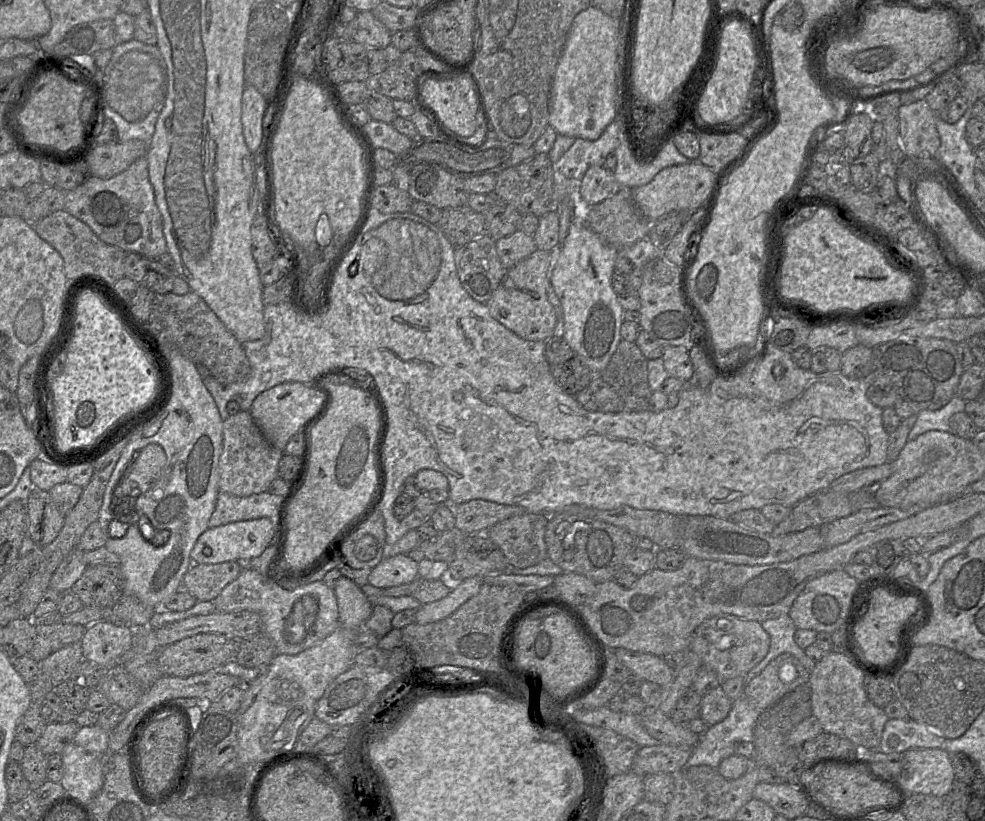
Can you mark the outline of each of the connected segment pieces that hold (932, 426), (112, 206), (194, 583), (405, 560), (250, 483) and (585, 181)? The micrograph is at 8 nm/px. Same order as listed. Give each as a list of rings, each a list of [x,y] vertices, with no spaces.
[[[954,396],[948,404],[938,410],[922,410],[917,414],[917,419],[908,434],[908,441],[914,440],[919,435],[931,431],[950,431],[949,419],[957,412],[963,412],[967,401]]]
[[[146,154],[115,176],[99,178],[92,175],[85,183],[67,191],[64,210],[88,225],[102,241],[126,253],[158,259],[167,251],[163,219],[150,182]]]
[[[237,561],[218,564],[197,564],[183,576],[185,589],[198,601],[213,601],[222,589],[234,581],[242,565]]]
[[[407,554],[383,558],[368,575],[368,583],[384,589],[414,581],[418,578],[418,562]]]
[[[240,411],[223,422],[223,451],[219,459],[219,491],[247,497],[265,492],[277,478],[284,451],[271,445],[255,423],[250,411]]]
[[[591,166],[580,182],[577,201],[581,207],[591,207],[616,195],[620,189],[614,172],[603,166]]]

